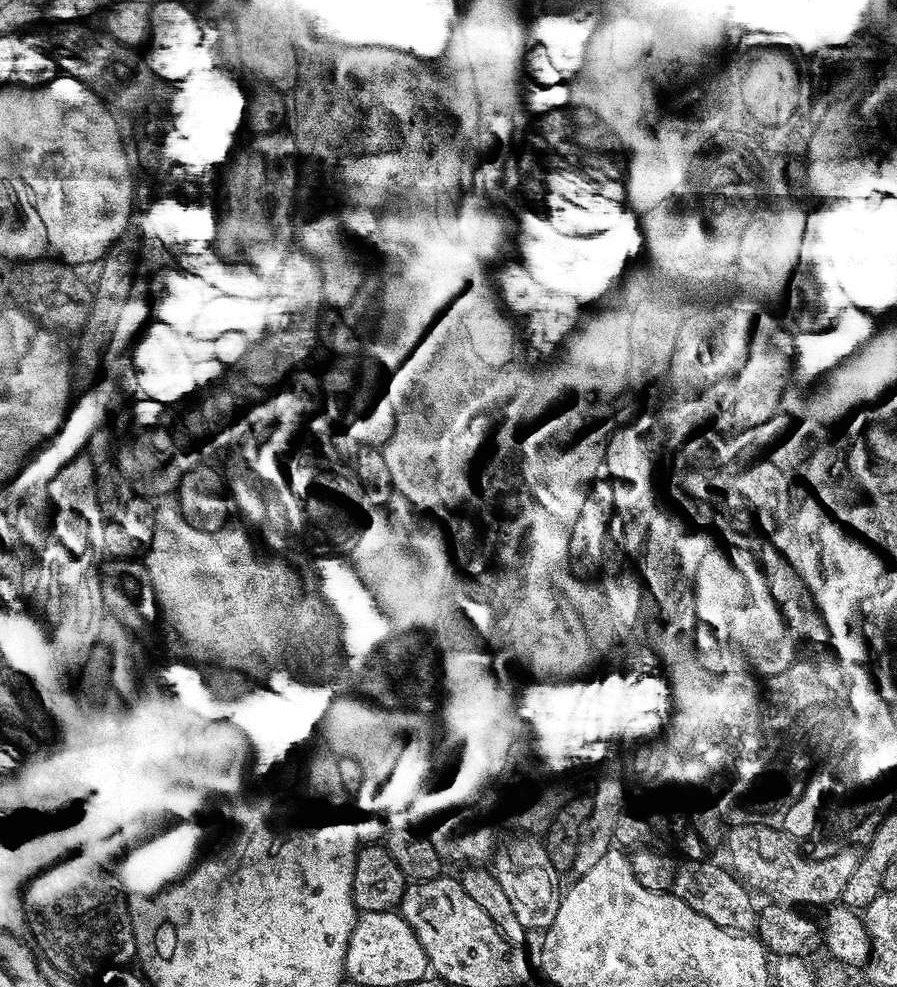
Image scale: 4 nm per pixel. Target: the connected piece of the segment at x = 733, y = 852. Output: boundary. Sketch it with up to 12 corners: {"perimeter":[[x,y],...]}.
{"perimeter":[[761,824],[726,832],[731,871],[788,906],[835,905],[860,856],[813,860]]}

